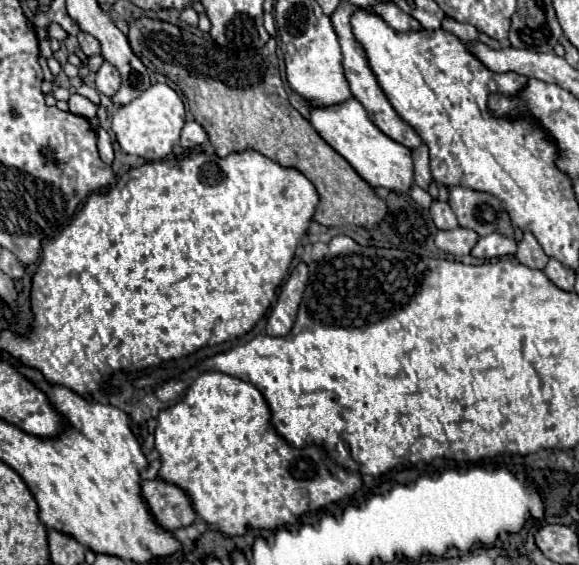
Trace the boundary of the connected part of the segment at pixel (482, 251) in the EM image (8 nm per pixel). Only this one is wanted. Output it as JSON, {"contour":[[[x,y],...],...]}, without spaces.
{"contour":[[[493,232],[487,236],[481,236],[471,250],[475,258],[497,258],[497,256],[513,256],[517,250],[517,242],[501,232]]]}

